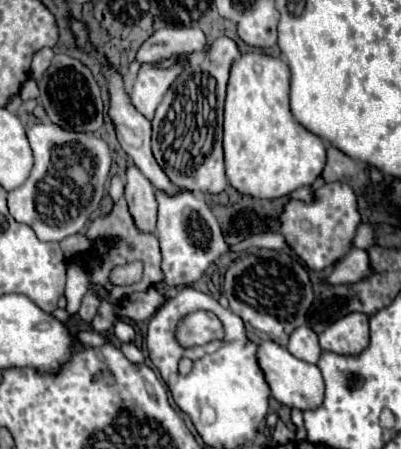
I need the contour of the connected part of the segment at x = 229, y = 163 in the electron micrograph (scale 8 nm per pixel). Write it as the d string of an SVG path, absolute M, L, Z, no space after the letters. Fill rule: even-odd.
M246 53L234 63L224 109L224 159L230 185L242 195L288 197L294 189L312 185L326 165L322 139L292 117L288 91L290 67L284 59Z

